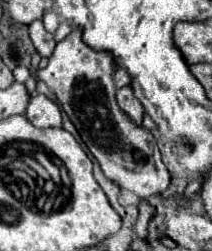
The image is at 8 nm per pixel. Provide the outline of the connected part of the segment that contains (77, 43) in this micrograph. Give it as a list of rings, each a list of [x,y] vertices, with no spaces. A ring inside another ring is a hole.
[[[73,29],[57,43],[49,65],[37,71],[37,77],[57,95],[65,113],[77,127],[83,143],[99,161],[103,173],[121,189],[133,191],[141,199],[163,193],[169,187],[169,171],[161,161],[155,137],[145,127],[135,125],[115,101],[113,57],[105,51],[93,51],[81,41],[81,29]]]

